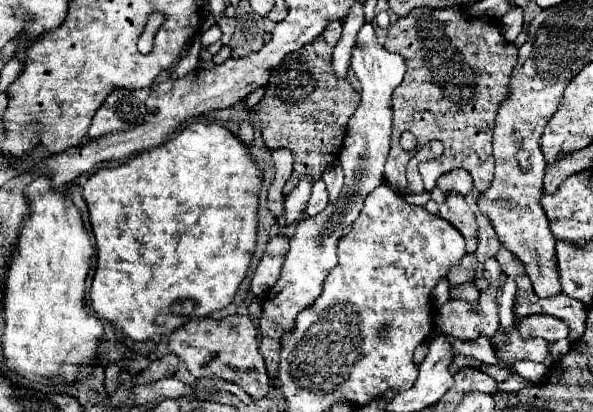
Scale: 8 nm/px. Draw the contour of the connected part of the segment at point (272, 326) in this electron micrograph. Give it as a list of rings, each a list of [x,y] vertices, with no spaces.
[[[366,23],[354,43],[352,49],[352,69],[354,75],[362,83],[362,101],[358,111],[348,121],[348,133],[342,143],[342,153],[338,157],[344,169],[344,187],[334,205],[328,205],[322,213],[314,217],[306,217],[298,223],[296,233],[290,237],[290,251],[286,253],[286,261],[282,267],[282,275],[276,285],[266,293],[262,303],[262,317],[258,321],[258,329],[262,335],[260,353],[266,361],[270,377],[276,377],[276,369],[280,363],[280,337],[282,333],[294,329],[296,315],[314,303],[314,299],[322,291],[322,283],[330,269],[336,267],[336,245],[342,237],[342,229],[356,221],[362,211],[366,193],[376,189],[384,181],[384,163],[390,151],[390,133],[392,133],[392,91],[402,81],[406,65],[404,57],[398,53],[390,53],[386,47],[378,43],[376,31],[372,23]]]

